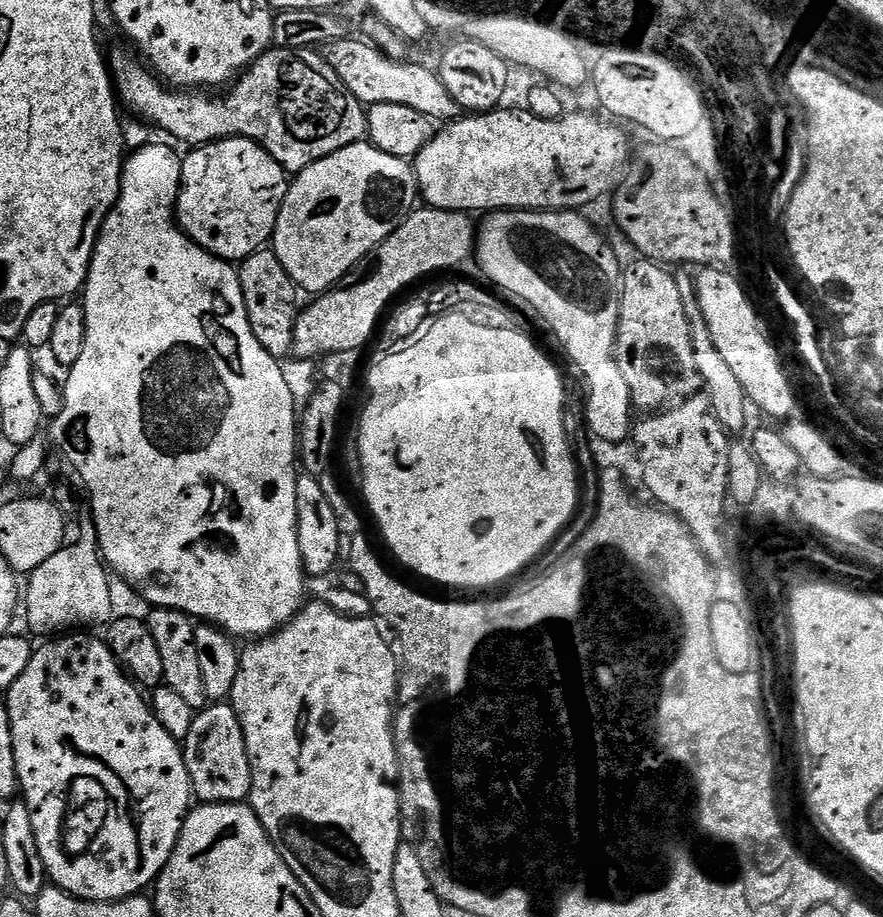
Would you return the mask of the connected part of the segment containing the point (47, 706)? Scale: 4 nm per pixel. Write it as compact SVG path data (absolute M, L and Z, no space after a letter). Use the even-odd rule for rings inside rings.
M60 634L41 643L44 645L41 648L39 645L33 651L22 676L6 692L14 738L14 762L18 766L19 791L23 802L28 805L30 818L33 819L34 835L42 862L47 868L47 879L55 887L80 900L125 900L127 896L143 893L144 887L147 884L149 887L166 866L180 837L184 819L193 807L194 793L181 745L173 736L166 734L162 722L158 722L158 718L152 713L149 701L140 697L141 689L120 667L107 643L103 639L95 640L92 636L74 635L78 634Z

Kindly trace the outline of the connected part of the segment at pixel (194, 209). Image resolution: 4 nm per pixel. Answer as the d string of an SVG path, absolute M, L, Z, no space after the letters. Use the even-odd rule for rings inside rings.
M244 136L213 140L197 145L181 161L180 192L176 200L176 220L191 240L207 252L231 264L261 251L276 230L277 218L290 183L287 172L260 144Z

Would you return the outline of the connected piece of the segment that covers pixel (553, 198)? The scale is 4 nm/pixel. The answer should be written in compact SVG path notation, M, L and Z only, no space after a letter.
M500 106L495 111L489 110L483 114L464 114L451 122L445 123L444 128L437 131L422 146L422 150L414 158L414 171L416 173L416 187L423 203L430 208L445 208L451 212L466 212L469 214L487 214L493 210L580 210L583 204L592 204L599 196L604 196L612 188L620 167L628 160L628 136L623 132L619 123L605 118L603 115L595 116L592 112L572 112L563 114L556 120L543 120L529 112L527 107L504 108Z

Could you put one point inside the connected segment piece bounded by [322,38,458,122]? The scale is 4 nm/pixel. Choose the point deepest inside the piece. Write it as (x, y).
(369, 74)

